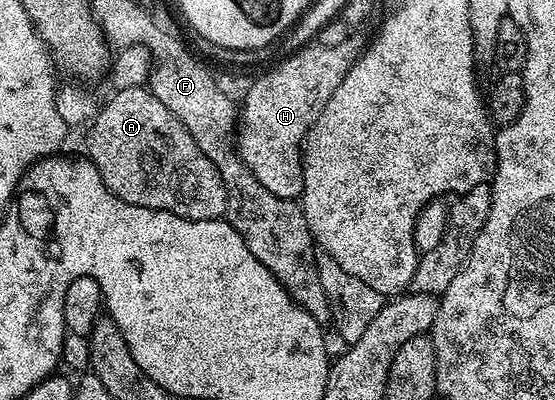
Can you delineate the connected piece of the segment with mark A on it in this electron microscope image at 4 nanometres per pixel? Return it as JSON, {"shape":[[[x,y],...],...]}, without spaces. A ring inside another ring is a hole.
{"shape":[[[148,86],[131,87],[113,91],[114,95],[96,112],[89,131],[89,152],[87,158],[95,165],[103,185],[115,197],[136,207],[146,207],[152,211],[168,211],[181,219],[207,221],[221,219],[226,214],[228,193],[220,179],[219,169],[199,149],[195,137],[181,123],[179,117],[171,113]]]}

